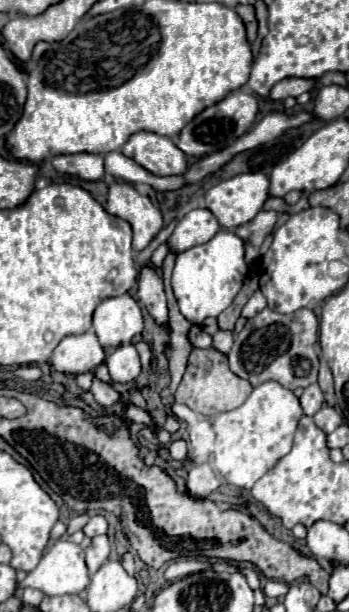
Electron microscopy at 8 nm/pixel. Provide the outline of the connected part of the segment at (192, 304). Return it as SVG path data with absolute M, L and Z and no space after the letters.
M222 230L206 244L200 244L184 254L177 254L172 274L172 290L182 316L192 324L202 324L208 316L218 316L232 304L232 300L240 292L246 274L248 264L244 260L244 242L230 230Z

